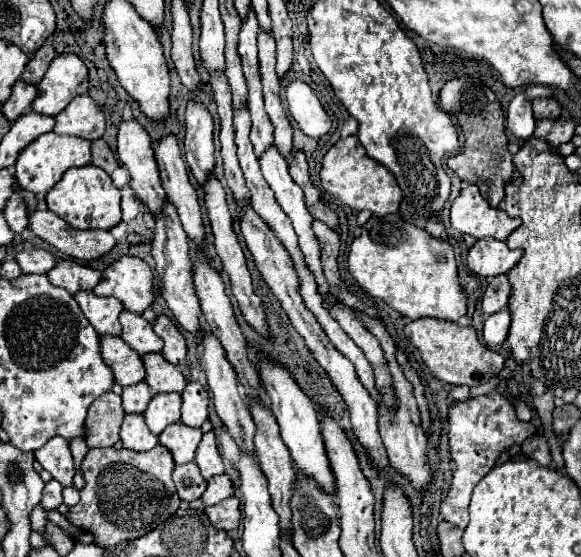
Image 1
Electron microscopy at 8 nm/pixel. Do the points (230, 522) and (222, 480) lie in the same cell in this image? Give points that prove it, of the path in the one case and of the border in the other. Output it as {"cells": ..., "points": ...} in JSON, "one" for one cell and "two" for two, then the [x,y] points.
{"cells":"two","points":[[205,507],[213,506],[214,504],[219,504],[220,502],[222,502],[222,500],[225,500],[226,498],[229,498],[230,496],[234,495]]}

